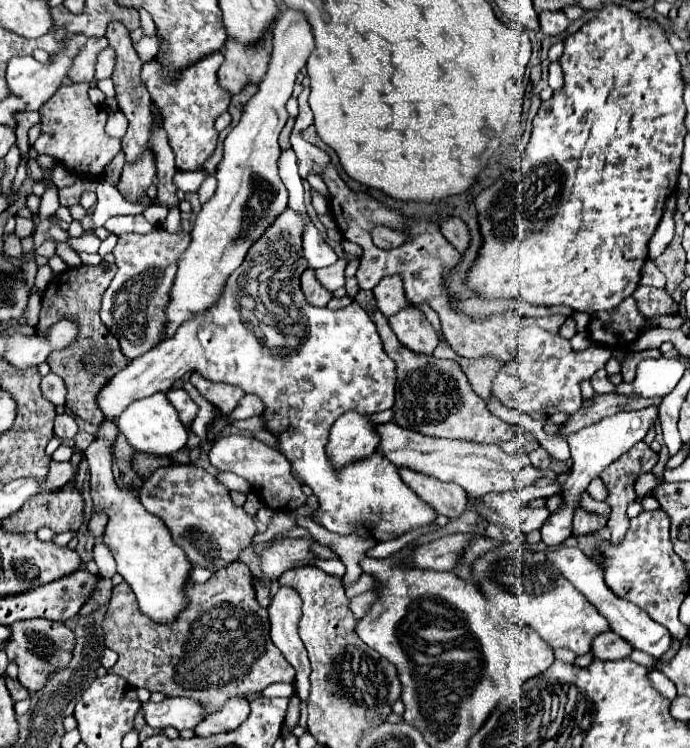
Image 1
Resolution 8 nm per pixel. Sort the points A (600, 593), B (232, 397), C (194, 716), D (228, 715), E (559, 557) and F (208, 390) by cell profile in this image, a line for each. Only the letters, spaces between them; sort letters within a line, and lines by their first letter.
A E
B F
C
D

